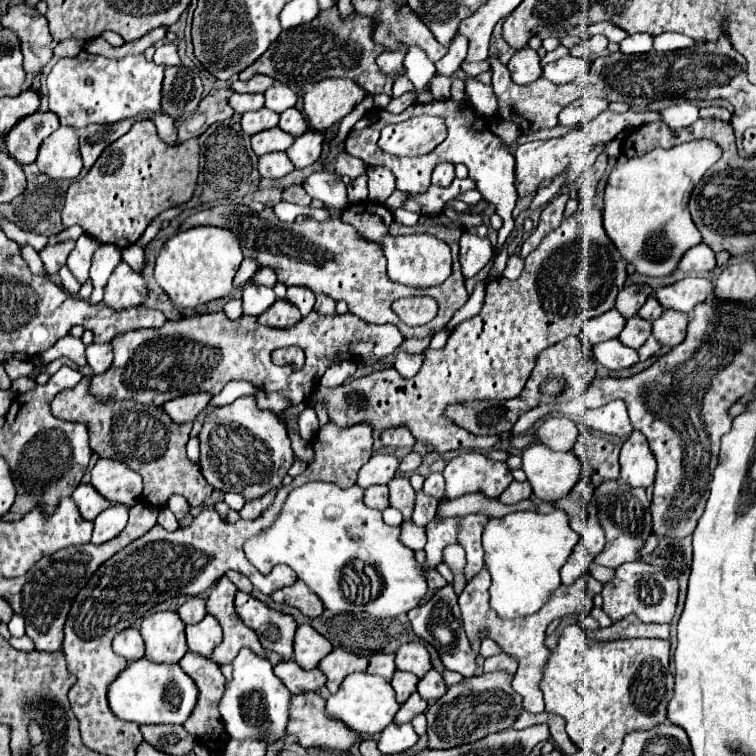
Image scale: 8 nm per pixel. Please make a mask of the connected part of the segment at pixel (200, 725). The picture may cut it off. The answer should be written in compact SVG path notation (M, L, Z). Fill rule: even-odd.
M187 651L185 657L179 661L181 669L187 671L187 675L197 683L199 687L199 701L197 701L197 707L195 707L195 713L191 713L191 717L185 721L185 729L197 737L197 741L205 747L209 747L211 751L215 753L221 753L223 747L227 745L229 737L225 735L225 729L223 729L223 721L219 717L219 701L223 697L223 691L225 691L225 677L219 669L217 663L213 663L209 657L203 657L199 653L193 653L193 651Z

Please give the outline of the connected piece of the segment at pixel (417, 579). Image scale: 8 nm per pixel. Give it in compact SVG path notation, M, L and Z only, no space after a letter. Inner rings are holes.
M307 483L289 493L271 531L251 537L243 549L247 559L261 573L269 573L277 563L285 563L295 569L297 577L307 583L307 587L329 611L347 613L359 609L383 619L407 613L409 609L417 607L427 593L425 575L415 563L413 551L399 541L399 535L399 527L389 527L383 521L381 511L375 511L363 503L361 487L341 489L331 483ZM355 559L363 561L365 565L373 565L383 583L379 597L361 605L355 605L343 595L341 589L343 567Z

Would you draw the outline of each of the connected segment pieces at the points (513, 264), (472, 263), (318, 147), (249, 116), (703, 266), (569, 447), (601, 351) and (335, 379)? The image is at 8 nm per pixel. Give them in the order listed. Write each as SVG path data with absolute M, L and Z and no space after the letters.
M511 255L509 261L507 261L507 267L505 267L505 277L507 279L517 279L523 271L523 259L519 255Z
M465 233L461 237L459 245L461 245L459 259L461 259L461 269L463 269L465 279L477 275L493 257L491 241L489 239L481 239L481 237L473 235L473 233Z
M309 129L305 135L295 139L295 143L287 149L287 155L297 169L303 169L319 161L321 151L323 151L323 133Z
M267 107L253 111L253 113L243 113L243 119L241 119L241 127L249 135L255 135L265 129L273 129L277 125L279 125L279 115Z
M697 245L695 249L689 249L687 255L683 257L683 261L679 261L679 269L685 273L709 273L717 267L715 261L715 253L705 245Z
M547 417L537 429L537 437L555 451L573 451L579 437L579 425L567 417Z
M609 339L609 341L603 341L603 343L595 345L593 357L595 357L597 363L601 363L603 367L607 367L611 371L629 369L635 363L639 363L637 351L631 349L631 347L625 347L619 339Z
M341 361L331 365L319 383L325 387L337 387L337 385L343 385L349 377L353 377L355 371L357 371L357 365L353 361Z

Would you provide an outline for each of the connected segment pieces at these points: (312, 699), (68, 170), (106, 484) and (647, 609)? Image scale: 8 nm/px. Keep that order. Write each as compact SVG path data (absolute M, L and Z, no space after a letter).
M313 691L291 697L291 717L289 717L287 733L295 735L303 747L327 747L333 751L343 751L343 753L347 753L359 741L359 733L349 729L343 721L327 717L325 699Z
M61 125L55 133L51 133L43 141L35 163L39 171L51 179L75 179L83 167L77 129L71 125Z
M99 459L91 471L91 485L109 501L127 507L139 503L141 477L117 459Z
M633 561L615 569L615 579L603 585L603 611L611 621L619 621L625 615L633 613L645 623L671 623L679 597L679 583L673 575L661 571L647 571L641 561Z

